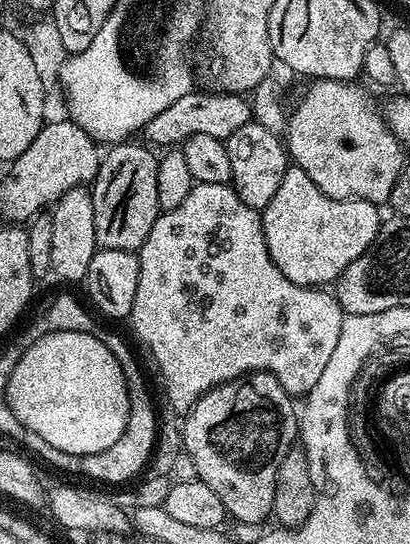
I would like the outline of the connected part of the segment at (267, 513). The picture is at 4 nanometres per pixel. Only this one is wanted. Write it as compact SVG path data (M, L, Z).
M251 371L248 375L240 375L238 379L227 381L223 385L213 387L203 397L199 397L199 401L191 410L184 416L185 419L185 447L184 454L191 457L191 461L195 461L195 469L197 470L197 478L202 479L207 485L211 485L211 489L215 489L215 494L219 496L219 501L223 501L223 509L226 516L230 520L235 519L238 524L264 524L264 519L267 520L272 516L272 506L275 496L275 481L276 474L279 471L280 462L283 461L284 455L289 449L298 442L299 439L299 411L295 406L294 396L287 393L287 389L283 389L283 385L277 380L274 375L266 371Z

